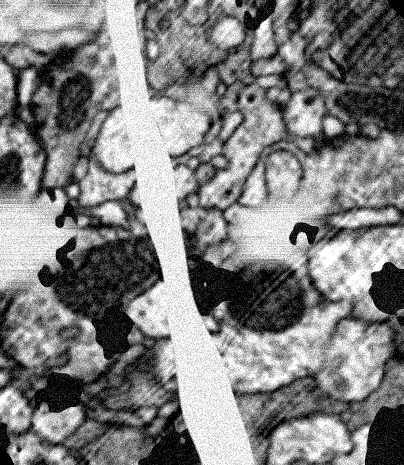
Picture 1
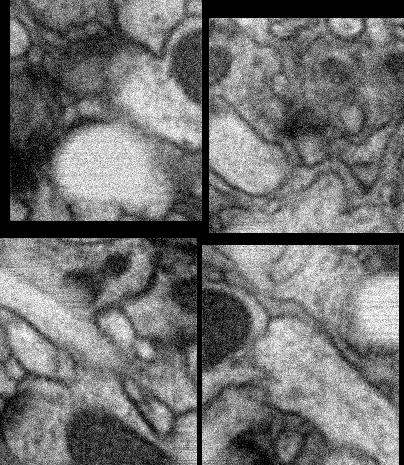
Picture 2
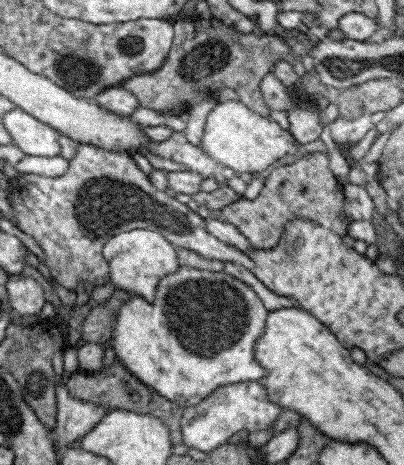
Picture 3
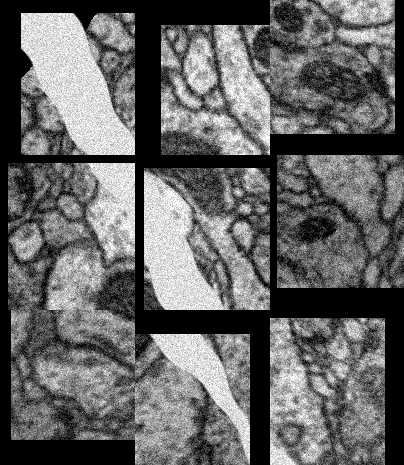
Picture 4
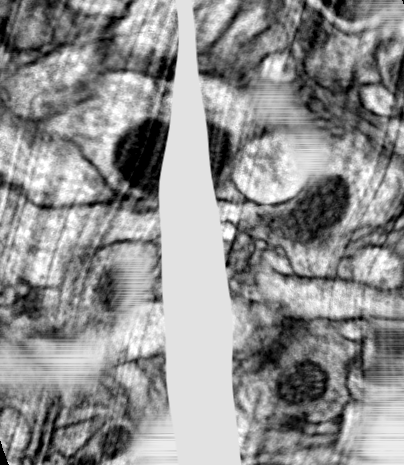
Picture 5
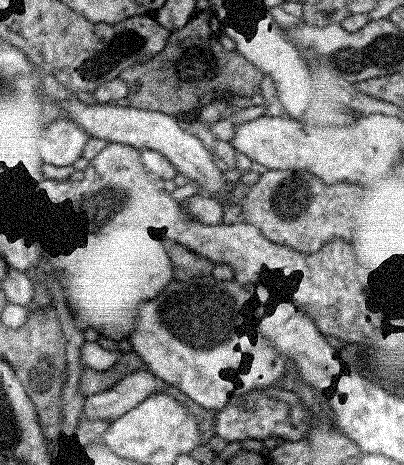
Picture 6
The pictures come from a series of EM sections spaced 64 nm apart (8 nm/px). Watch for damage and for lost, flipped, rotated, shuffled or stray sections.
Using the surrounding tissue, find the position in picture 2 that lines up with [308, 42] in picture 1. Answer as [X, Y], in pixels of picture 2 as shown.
[402, 183]

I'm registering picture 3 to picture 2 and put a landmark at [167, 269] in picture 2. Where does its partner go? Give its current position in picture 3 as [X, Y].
[178, 46]

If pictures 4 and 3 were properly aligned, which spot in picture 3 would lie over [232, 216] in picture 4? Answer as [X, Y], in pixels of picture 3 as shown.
[191, 219]

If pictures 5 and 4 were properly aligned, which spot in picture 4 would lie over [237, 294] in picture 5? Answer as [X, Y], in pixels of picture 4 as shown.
[307, 162]

